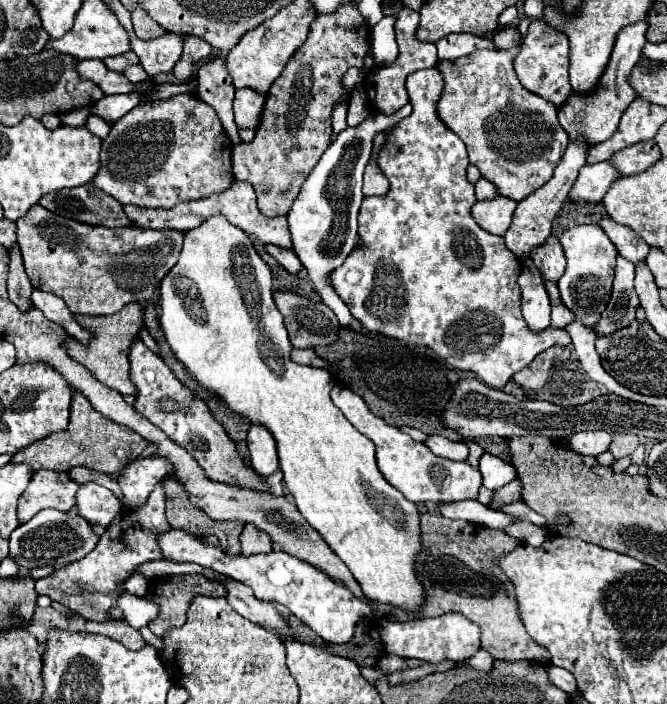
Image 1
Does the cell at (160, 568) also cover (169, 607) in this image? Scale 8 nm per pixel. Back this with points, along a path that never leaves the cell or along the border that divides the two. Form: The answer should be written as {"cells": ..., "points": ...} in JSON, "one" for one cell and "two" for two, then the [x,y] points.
{"cells":"two","points":[[151,581],[157,578],[165,578],[169,576],[177,576],[184,574],[204,575],[204,577],[214,580]]}

